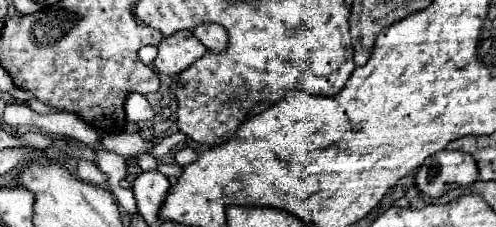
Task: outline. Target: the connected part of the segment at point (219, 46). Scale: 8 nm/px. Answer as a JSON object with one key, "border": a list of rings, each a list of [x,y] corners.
{"border":[[[200,24],[198,28],[192,30],[194,36],[210,50],[210,52],[222,52],[228,42],[228,34],[222,26],[218,24]]]}

